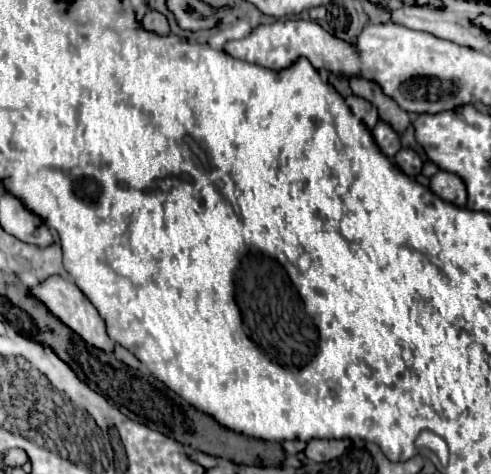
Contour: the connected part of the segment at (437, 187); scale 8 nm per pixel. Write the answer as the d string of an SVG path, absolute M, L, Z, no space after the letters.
M438 170L430 180L430 190L446 202L452 202L456 206L466 206L466 198L468 198L466 186L464 186L462 178L452 172Z

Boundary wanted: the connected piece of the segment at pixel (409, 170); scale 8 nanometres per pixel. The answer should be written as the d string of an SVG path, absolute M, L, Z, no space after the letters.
M402 148L396 156L394 162L398 164L398 168L408 174L410 178L416 178L422 172L422 158L416 154L416 150L412 148Z

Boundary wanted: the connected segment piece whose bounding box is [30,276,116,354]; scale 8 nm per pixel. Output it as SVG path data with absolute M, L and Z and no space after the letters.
M52 276L52 278L44 280L40 286L30 288L30 294L40 298L40 302L44 302L48 306L48 310L52 310L52 314L56 314L66 326L76 330L76 334L80 334L88 344L104 350L106 354L114 354L116 342L108 336L104 318L98 314L98 310L88 302L88 298L82 294L82 290L72 280L66 280L62 276Z

